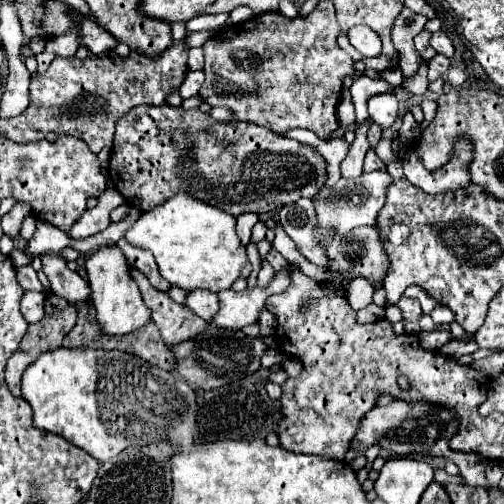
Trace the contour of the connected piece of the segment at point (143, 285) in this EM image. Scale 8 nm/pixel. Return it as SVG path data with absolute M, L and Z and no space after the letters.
M132 269L132 277L136 279L142 299L146 307L152 311L152 321L158 325L160 335L168 347L174 347L182 341L198 337L202 331L206 331L206 321L202 321L198 315L190 313L184 305L172 301L166 293L154 289L142 273Z

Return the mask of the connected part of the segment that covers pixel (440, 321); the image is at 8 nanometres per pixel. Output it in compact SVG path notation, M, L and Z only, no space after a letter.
M436 305L434 311L430 313L432 321L436 325L444 325L444 323L452 323L454 321L454 313L450 309L446 309L446 305Z

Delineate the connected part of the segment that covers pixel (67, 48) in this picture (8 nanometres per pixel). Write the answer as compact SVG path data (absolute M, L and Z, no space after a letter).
M66 33L66 37L58 37L54 41L48 41L44 53L38 55L38 71L36 71L36 75L44 75L46 67L50 65L50 61L54 57L72 57L76 49L78 49L78 41L74 41L74 37L70 37L70 33Z

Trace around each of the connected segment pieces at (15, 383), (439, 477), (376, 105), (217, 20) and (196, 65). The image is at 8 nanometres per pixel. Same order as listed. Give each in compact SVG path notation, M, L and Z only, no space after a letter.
M50 295L46 299L46 317L38 323L38 325L28 325L28 331L22 339L22 343L18 345L16 353L8 359L8 365L6 365L6 385L10 387L10 391L16 395L16 397L22 397L22 391L20 391L20 377L22 377L22 371L34 363L42 353L46 351L52 351L52 349L58 349L62 345L62 339L66 337L66 333L74 327L76 323L76 309L74 305L70 305L68 301L62 301L62 297L54 297Z
M439 468L435 469L434 480L443 485L446 483L465 484L465 481L461 475L452 476L447 474L446 471L444 471L444 469Z
M374 95L368 101L368 113L380 129L388 129L398 119L398 99L394 95Z
M218 13L218 15L198 15L194 19L190 19L186 23L188 27L188 33L192 31L202 31L202 29L218 29L222 27L224 23L228 23L228 13Z
M192 47L188 51L188 67L190 69L202 69L204 67L204 49L202 47Z

